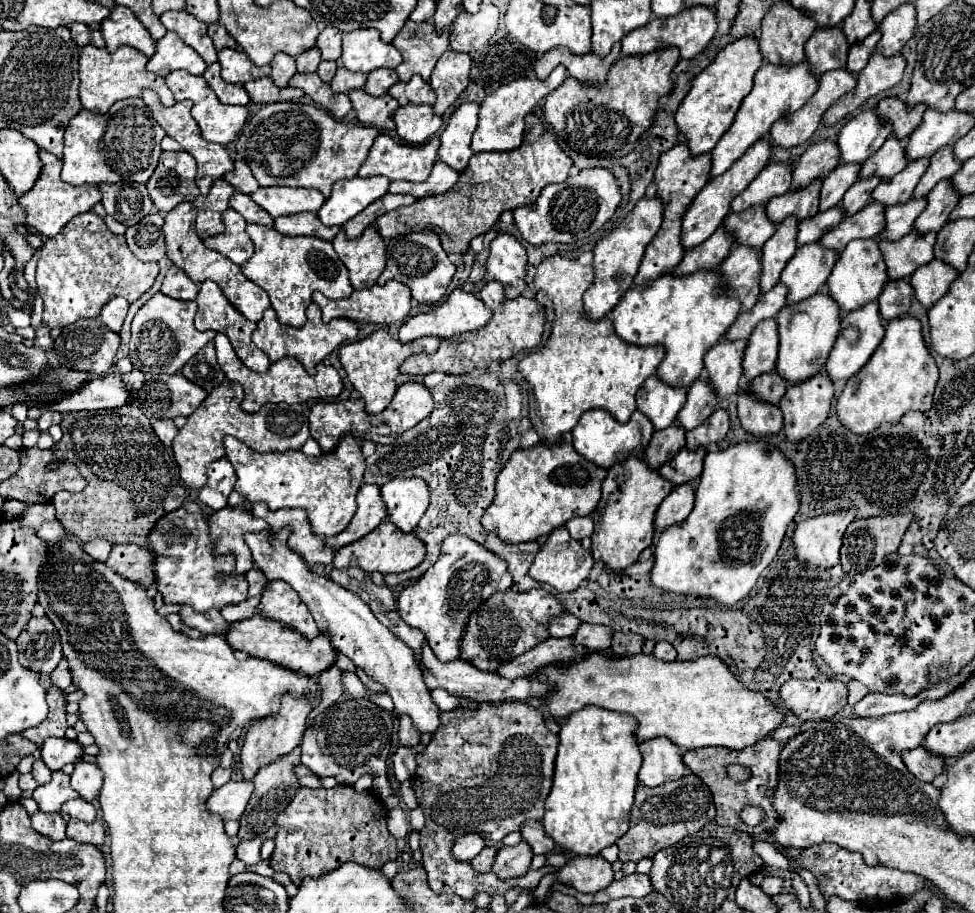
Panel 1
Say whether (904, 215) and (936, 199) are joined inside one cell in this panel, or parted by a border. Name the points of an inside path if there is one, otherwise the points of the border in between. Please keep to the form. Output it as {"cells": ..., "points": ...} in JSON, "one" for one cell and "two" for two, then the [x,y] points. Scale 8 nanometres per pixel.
{"cells":"two","points":[[913,230],[913,224],[915,223],[917,216],[919,216],[919,214],[923,212],[925,206],[927,205],[926,197]]}

